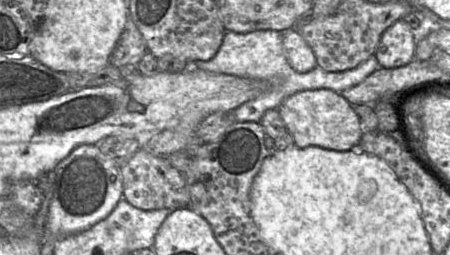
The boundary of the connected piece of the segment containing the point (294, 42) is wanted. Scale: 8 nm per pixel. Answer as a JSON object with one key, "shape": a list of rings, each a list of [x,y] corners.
{"shape":[[[297,29],[283,34],[283,47],[290,66],[298,73],[306,73],[317,66],[315,54]]]}

